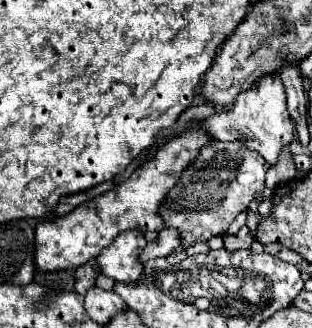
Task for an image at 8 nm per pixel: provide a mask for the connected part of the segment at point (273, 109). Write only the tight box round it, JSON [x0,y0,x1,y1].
[146,75,294,165]

